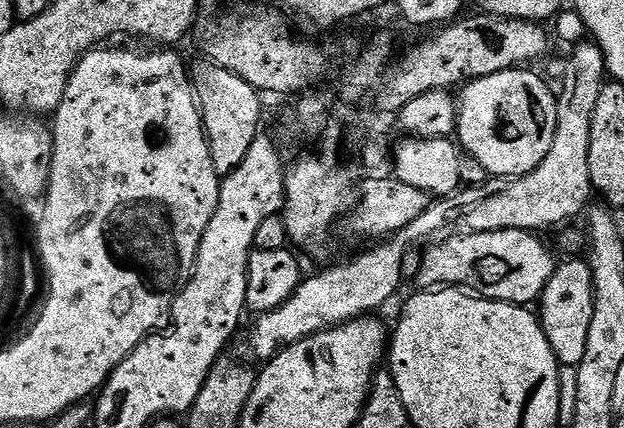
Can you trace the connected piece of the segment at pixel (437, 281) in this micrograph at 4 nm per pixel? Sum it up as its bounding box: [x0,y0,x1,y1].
[415,230,559,307]

